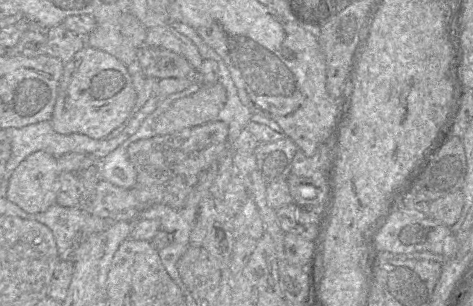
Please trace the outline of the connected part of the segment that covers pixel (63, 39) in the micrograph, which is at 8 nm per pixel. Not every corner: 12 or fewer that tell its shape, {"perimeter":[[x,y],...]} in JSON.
{"perimeter":[[59,24],[47,30],[46,54],[64,64],[86,46]]}

